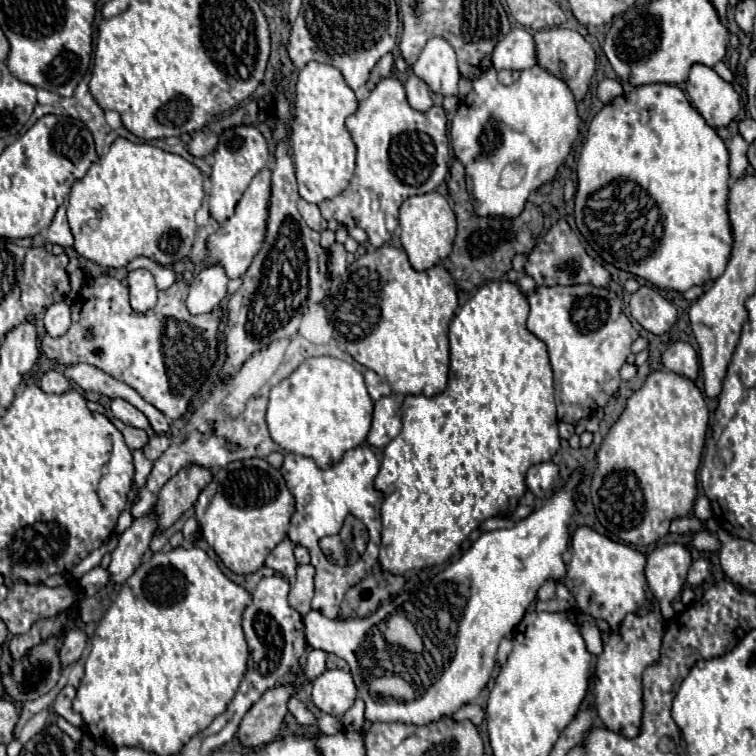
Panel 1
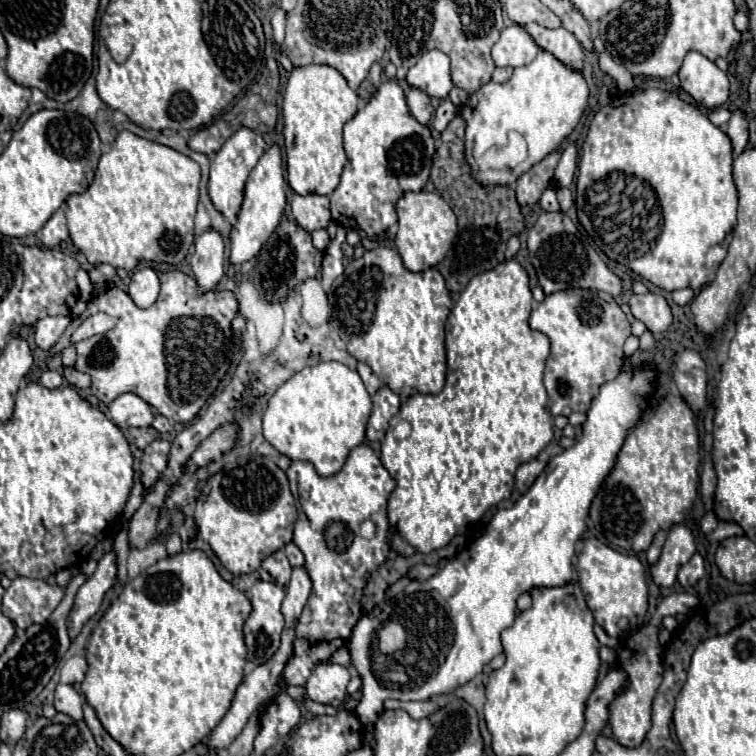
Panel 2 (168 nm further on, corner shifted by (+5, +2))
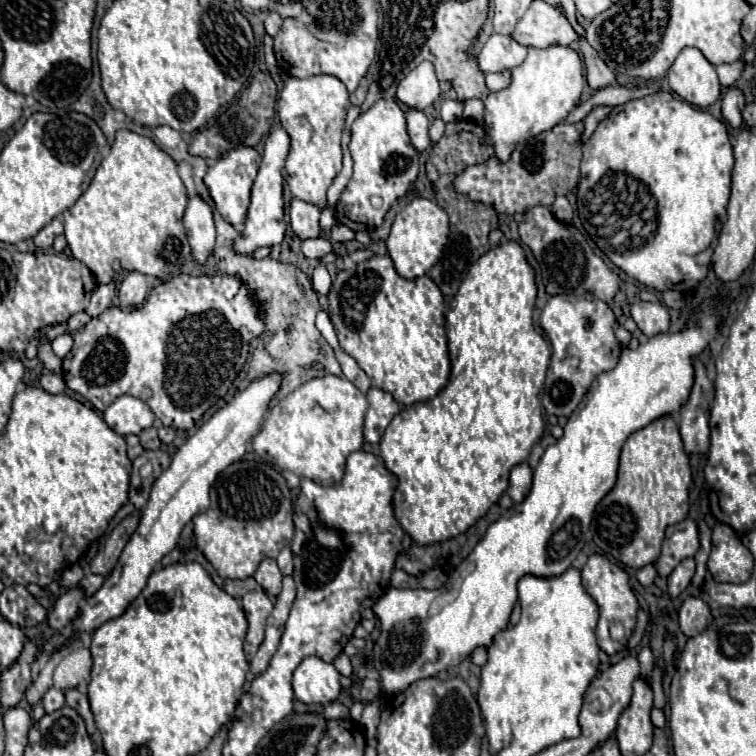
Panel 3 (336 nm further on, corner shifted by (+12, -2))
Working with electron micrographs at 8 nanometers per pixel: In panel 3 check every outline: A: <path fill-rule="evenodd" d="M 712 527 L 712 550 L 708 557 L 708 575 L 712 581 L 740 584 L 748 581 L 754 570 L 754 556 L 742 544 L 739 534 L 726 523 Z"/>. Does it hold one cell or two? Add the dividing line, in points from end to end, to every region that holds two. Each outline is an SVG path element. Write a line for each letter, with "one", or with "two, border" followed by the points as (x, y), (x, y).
A: one

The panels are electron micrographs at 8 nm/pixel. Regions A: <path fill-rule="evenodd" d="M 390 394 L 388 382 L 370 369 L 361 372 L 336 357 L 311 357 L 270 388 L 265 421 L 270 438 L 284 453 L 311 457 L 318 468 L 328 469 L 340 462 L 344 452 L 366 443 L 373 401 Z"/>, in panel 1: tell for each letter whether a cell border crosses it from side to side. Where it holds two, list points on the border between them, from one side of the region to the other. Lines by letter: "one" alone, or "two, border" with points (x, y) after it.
A: two, border (363, 372), (362, 376), (367, 393), (373, 400)

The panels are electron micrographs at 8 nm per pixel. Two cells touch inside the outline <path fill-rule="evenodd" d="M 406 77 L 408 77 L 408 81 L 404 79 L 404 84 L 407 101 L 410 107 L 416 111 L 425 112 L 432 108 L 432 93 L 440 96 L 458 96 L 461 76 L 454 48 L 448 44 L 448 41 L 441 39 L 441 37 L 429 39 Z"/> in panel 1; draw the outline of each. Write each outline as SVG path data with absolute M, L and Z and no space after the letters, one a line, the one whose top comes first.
M434 37L426 42L409 73L420 77L434 94L440 96L459 94L461 76L456 52L448 41L441 37Z
M408 73L408 81L404 79L407 101L410 107L416 111L429 111L433 106L430 89L420 77Z

